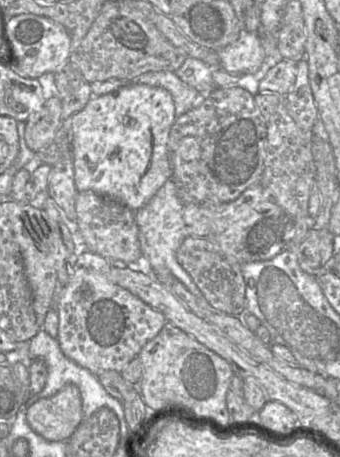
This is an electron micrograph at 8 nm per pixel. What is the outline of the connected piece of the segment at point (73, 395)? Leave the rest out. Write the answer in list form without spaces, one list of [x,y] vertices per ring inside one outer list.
[[[68,385],[52,397],[40,399],[27,407],[27,421],[30,427],[49,441],[68,441],[84,421],[80,390]]]

